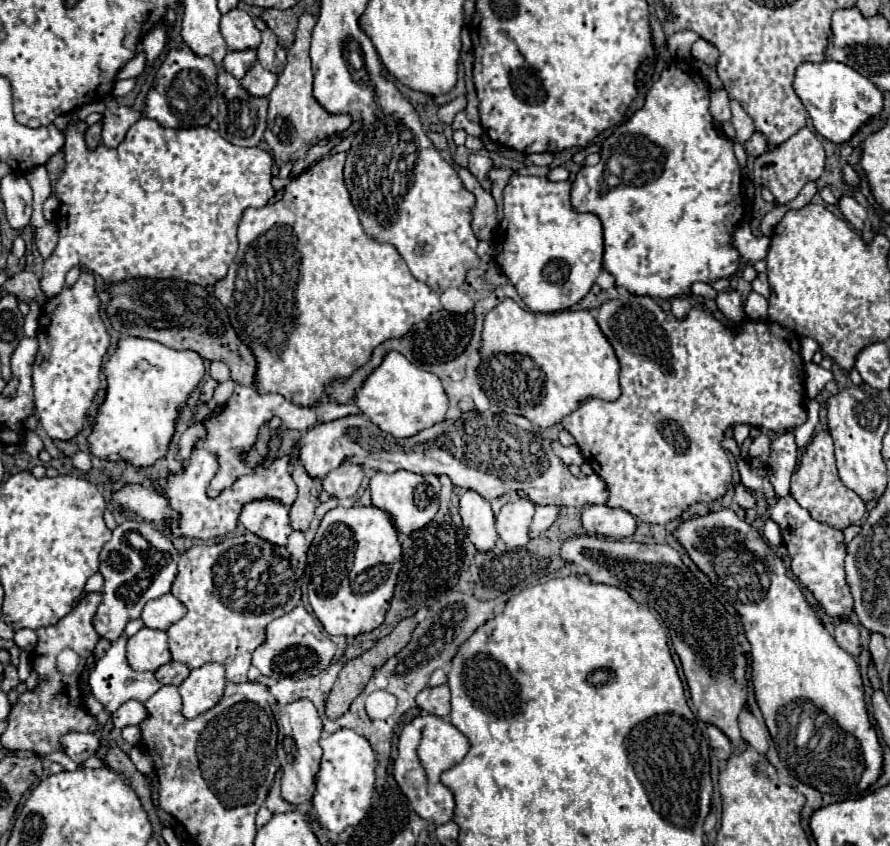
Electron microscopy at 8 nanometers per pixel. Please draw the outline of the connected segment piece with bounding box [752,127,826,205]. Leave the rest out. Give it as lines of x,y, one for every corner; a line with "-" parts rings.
804,127
796,135
792,135
784,145
778,145
756,157
752,177
756,185
772,191
778,205
786,205
800,193
806,181
816,181
824,173
824,167
826,167
826,151
818,141
818,137
808,127

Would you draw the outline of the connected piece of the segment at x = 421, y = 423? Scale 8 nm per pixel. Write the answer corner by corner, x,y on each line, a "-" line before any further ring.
390,351
384,361
366,377
354,395
354,403
364,417
368,417
374,425
392,437
412,437
420,429
444,421
448,409
448,397
438,377
418,369
402,353
396,351

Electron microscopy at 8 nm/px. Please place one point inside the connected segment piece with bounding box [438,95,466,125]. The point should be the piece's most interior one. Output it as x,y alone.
446,113

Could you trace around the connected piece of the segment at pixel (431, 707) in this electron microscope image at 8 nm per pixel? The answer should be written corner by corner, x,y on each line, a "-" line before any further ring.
448,685
422,689
416,695
416,705
430,715
446,717
450,713
450,689
448,689

